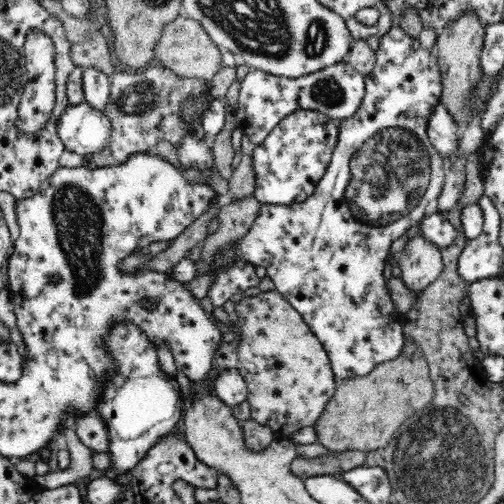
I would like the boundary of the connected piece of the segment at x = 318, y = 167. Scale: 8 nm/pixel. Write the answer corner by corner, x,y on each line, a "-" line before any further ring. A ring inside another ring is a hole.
294,110
286,114
276,128
269,132
262,144
255,145
252,150
252,167
254,167
254,179
256,179
256,188
254,194
262,205
284,205
288,206
294,203
304,202
311,197
316,190
316,185
326,174
328,164
330,164
333,150
335,149
339,125
338,122
331,120
329,116
318,112
317,110

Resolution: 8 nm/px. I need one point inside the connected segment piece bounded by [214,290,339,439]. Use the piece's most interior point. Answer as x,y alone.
289,377

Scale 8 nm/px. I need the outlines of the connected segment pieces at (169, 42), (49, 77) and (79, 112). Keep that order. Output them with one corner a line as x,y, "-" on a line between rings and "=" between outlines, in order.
182,16
173,19
163,26
158,44
154,49
154,59
157,64
169,68
179,76
179,80
202,79
209,82
222,68
222,50
208,36
205,28
197,20
186,19
=
37,29
30,30
24,42
24,58
27,82
18,104
16,127
20,136
36,138
37,132
47,123
52,109
56,108
56,46
53,40
=
87,102
68,105
57,122
57,135
65,150
79,154
100,152
109,146
110,119

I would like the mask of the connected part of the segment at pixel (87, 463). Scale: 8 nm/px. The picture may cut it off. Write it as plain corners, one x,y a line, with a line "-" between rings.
70,415
63,422
63,427
59,430
60,436
64,436
64,440
66,440
70,464
59,473
50,471
43,476
35,475
33,477
33,480
36,480
40,487
44,489
56,489
65,485
76,484
80,478
92,477
95,468
93,468
91,458
96,452
88,448
78,438
75,431
75,420
76,417

